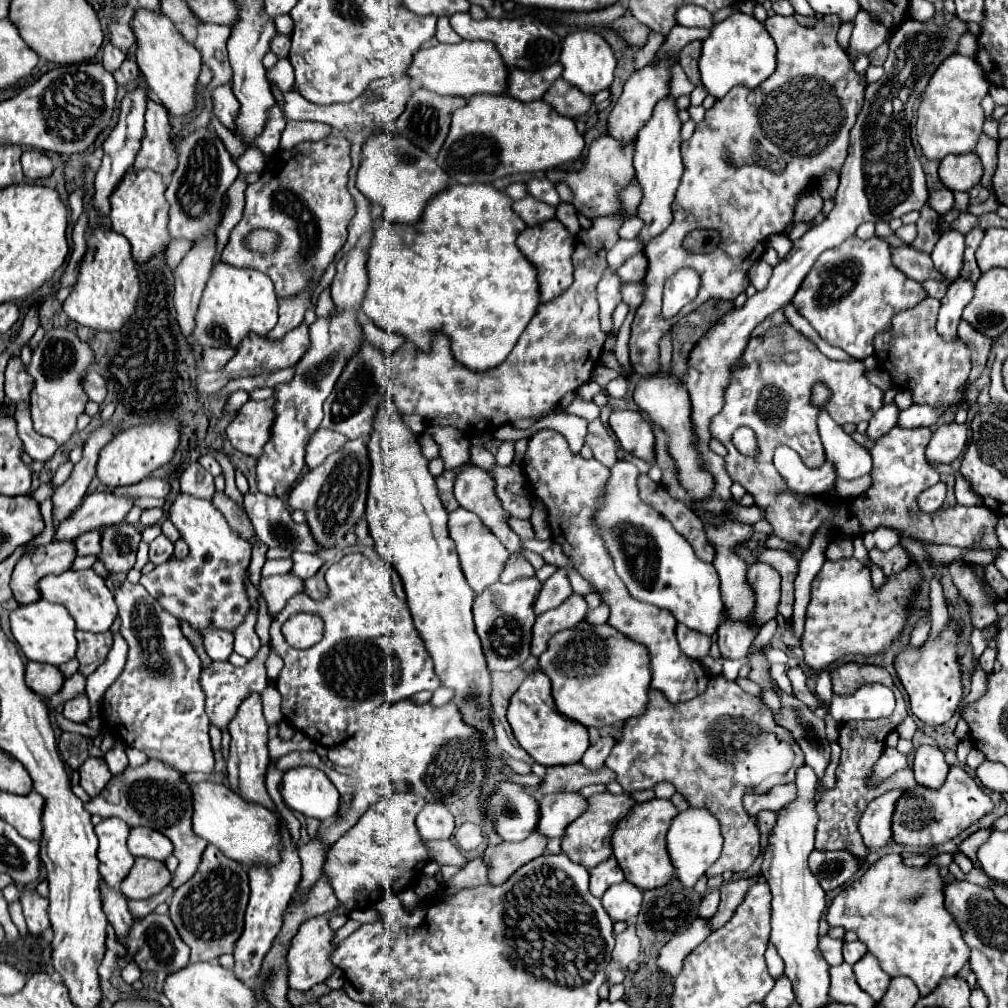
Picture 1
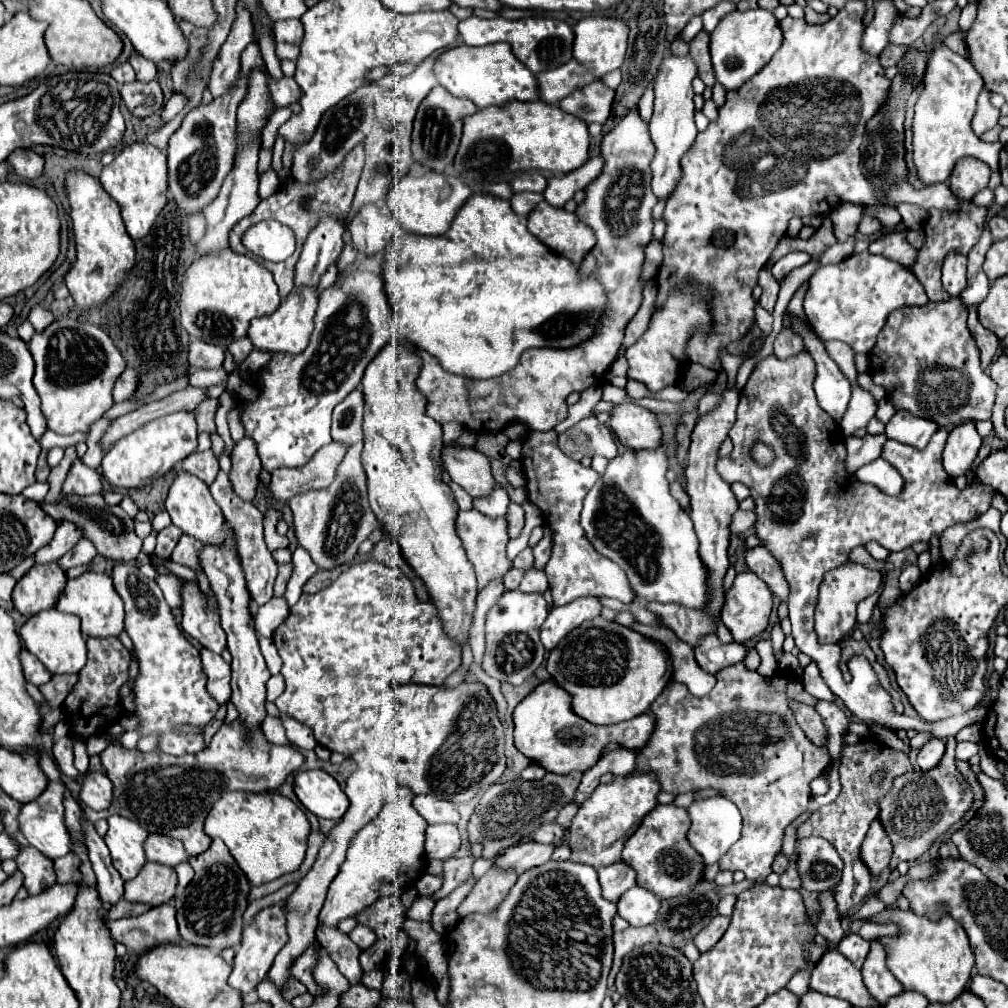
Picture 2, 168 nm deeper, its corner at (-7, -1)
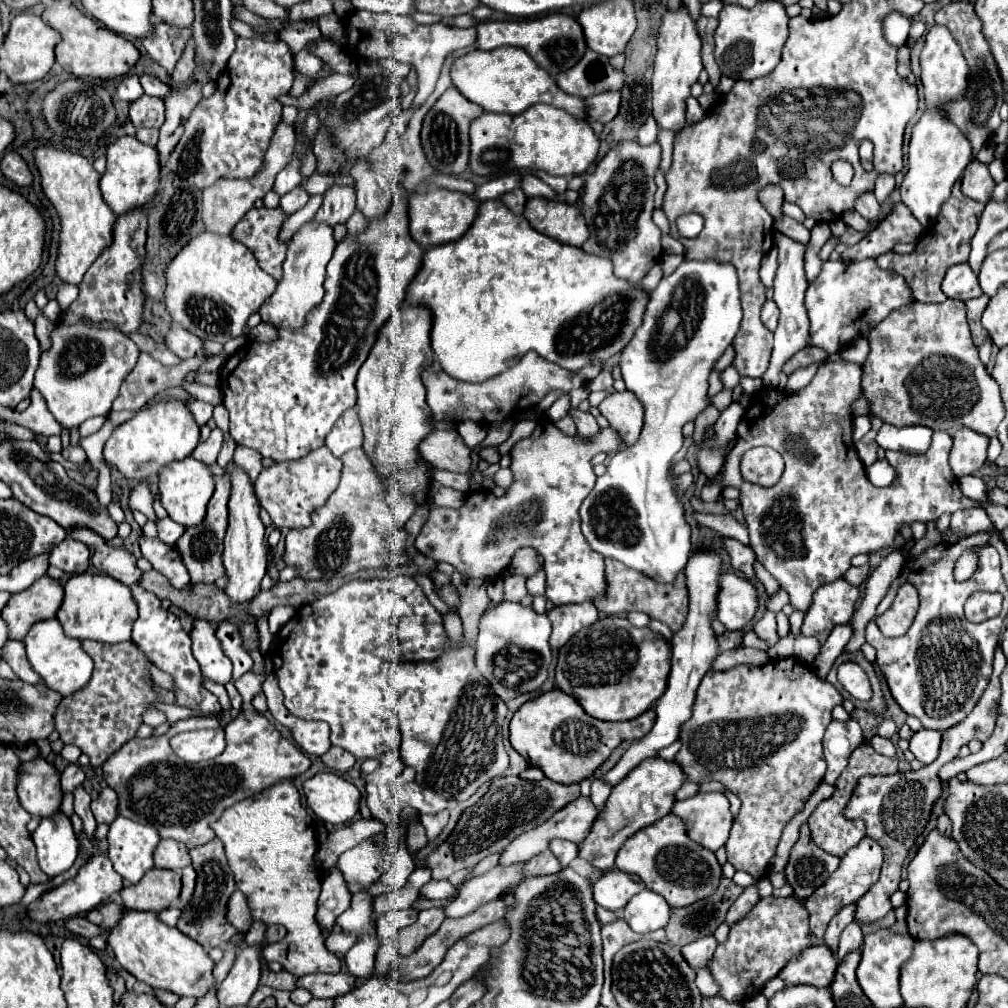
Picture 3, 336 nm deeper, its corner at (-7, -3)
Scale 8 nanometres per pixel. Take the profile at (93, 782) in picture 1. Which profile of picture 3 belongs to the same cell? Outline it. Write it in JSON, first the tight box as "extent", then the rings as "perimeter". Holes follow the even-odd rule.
{"extent":[92,788,118,824],"perimeter":[[[112,788],[100,792],[100,796],[92,802],[92,812],[98,824],[112,824],[118,816],[118,796]]]}

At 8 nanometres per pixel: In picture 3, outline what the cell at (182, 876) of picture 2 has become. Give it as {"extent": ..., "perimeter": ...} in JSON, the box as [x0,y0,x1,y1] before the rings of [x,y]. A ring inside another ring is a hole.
{"extent":[180,866,196,904],"perimeter":[[[192,866],[182,868],[182,894],[180,894],[180,900],[184,904],[192,898],[194,886],[196,886],[196,872],[194,872],[194,868]]]}

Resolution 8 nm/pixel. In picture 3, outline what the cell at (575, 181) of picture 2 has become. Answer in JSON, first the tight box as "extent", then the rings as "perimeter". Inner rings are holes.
{"extent":[522,174,556,198],"perimeter":[[[524,174],[524,176],[522,176],[522,190],[526,192],[528,198],[532,198],[532,196],[556,198],[556,192],[550,190],[550,186],[544,184],[540,178],[536,178],[534,174]]]}

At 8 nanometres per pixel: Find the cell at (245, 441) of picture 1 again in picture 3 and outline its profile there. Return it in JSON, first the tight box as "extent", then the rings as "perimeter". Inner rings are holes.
{"extent":[176,476,230,584],"perimeter":[[[220,476],[216,480],[216,490],[208,502],[208,512],[206,512],[202,524],[186,528],[182,538],[176,542],[182,562],[184,562],[186,570],[190,572],[190,582],[194,582],[194,584],[198,584],[198,582],[214,584],[220,576],[226,574],[226,568],[222,564],[222,552],[224,552],[224,534],[226,534],[226,526],[228,526],[228,520],[226,520],[226,516],[228,516],[226,504],[228,504],[228,496],[230,496],[228,488],[230,488],[228,476]]]}

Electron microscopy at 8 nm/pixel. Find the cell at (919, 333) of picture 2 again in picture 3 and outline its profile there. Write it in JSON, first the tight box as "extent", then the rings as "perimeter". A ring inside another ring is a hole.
{"extent":[862,300,1004,438],"perimeter":[[[944,300],[940,304],[922,304],[922,302],[912,302],[908,306],[902,306],[894,312],[890,312],[890,316],[886,316],[882,322],[876,324],[876,328],[872,328],[870,336],[868,336],[868,342],[870,342],[870,356],[868,360],[864,362],[864,374],[862,374],[862,392],[864,392],[864,398],[868,400],[870,404],[870,416],[874,418],[880,418],[884,420],[886,424],[892,424],[892,426],[928,426],[932,430],[956,430],[958,426],[966,426],[978,434],[984,434],[988,438],[994,438],[996,436],[996,428],[998,424],[1002,422],[1004,418],[1004,404],[1002,404],[1002,398],[1000,398],[1000,388],[996,384],[996,380],[992,380],[992,376],[988,374],[986,366],[980,362],[978,358],[978,350],[976,346],[972,344],[972,338],[970,338],[970,330],[968,330],[968,322],[966,322],[966,306],[962,300]]]}

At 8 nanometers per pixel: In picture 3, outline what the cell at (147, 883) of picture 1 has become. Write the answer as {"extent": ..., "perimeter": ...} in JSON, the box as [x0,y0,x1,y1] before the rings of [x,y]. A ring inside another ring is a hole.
{"extent":[120,868,182,912],"perimeter":[[[152,868],[138,884],[124,886],[120,896],[126,908],[162,912],[180,896],[180,888],[182,882],[178,872]]]}

